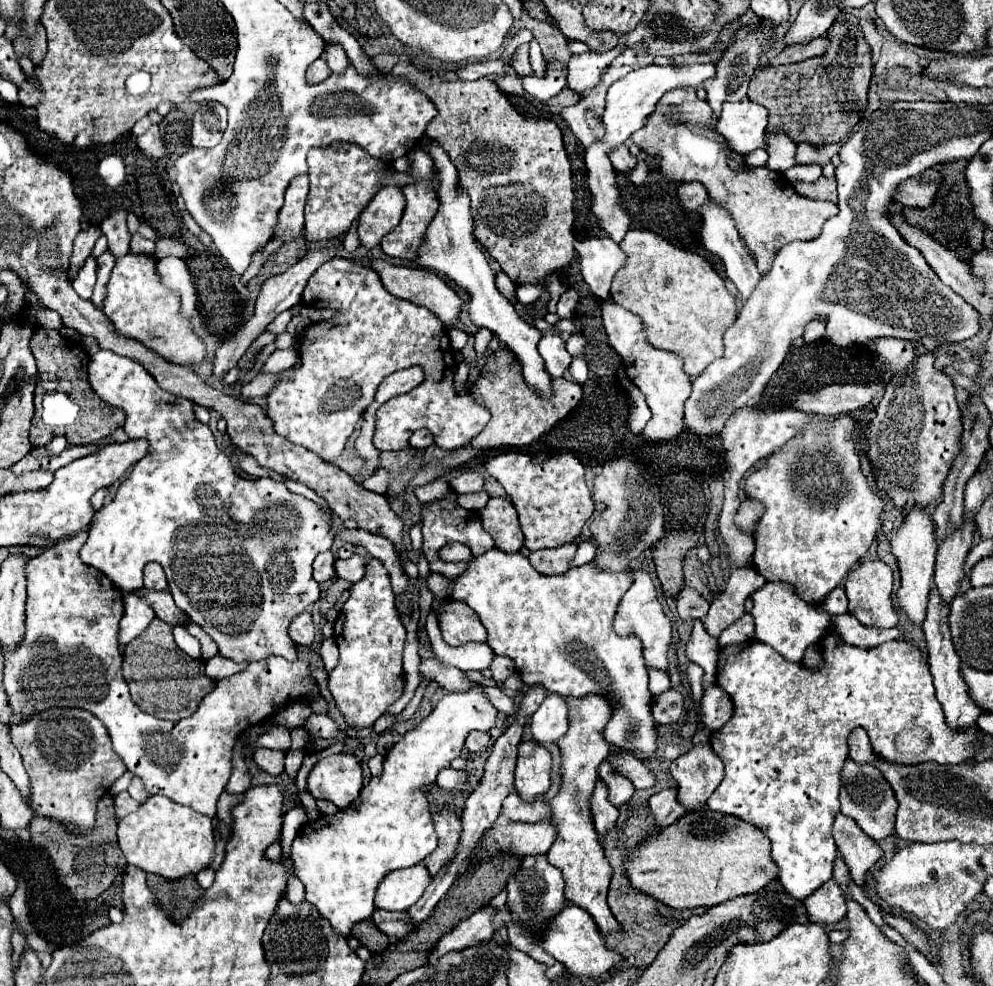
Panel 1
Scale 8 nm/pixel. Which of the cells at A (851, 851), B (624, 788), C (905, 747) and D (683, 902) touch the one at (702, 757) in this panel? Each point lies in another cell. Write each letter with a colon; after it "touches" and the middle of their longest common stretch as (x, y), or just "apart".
A: apart
B: apart
C: touches (723, 772)
D: touches (697, 808)

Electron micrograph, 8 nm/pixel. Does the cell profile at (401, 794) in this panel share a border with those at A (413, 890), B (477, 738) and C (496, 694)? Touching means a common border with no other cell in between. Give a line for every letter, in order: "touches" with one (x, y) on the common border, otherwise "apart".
A: touches (389, 872)
B: touches (472, 731)
C: touches (488, 699)

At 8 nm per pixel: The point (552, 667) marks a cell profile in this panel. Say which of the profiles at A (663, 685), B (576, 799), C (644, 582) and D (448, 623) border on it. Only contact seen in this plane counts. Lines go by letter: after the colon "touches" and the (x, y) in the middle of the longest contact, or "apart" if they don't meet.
A: touches (647, 684)
B: touches (608, 719)
C: touches (629, 634)
D: touches (474, 612)

